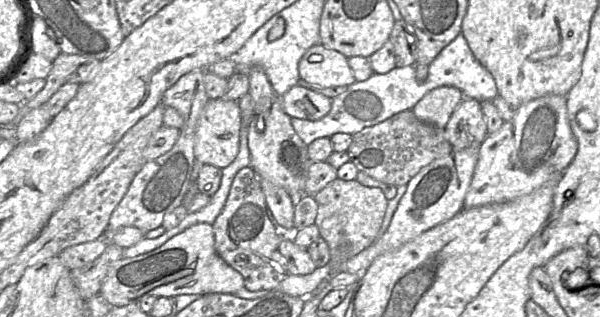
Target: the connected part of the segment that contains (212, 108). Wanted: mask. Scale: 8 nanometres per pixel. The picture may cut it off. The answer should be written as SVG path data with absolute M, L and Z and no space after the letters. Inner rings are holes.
M224 98L209 99L196 129L194 156L201 164L223 169L236 158L240 147L241 112L238 101Z

